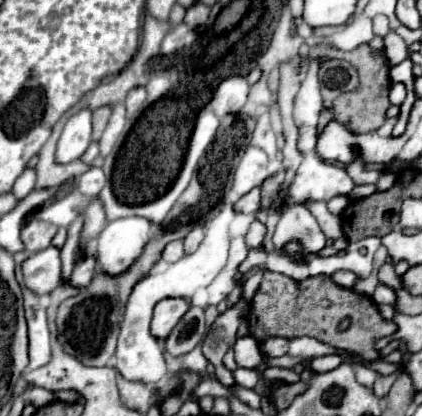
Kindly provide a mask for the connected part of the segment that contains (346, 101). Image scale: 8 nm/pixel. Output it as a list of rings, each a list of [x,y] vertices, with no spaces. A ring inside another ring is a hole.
[[[361,45],[361,47],[353,49],[351,53],[345,53],[343,59],[349,61],[349,63],[357,69],[361,87],[359,87],[357,91],[343,93],[343,95],[339,95],[339,97],[333,101],[335,119],[337,119],[339,123],[347,125],[347,127],[349,127],[351,131],[355,131],[355,133],[375,131],[375,129],[379,129],[379,125],[383,125],[383,121],[385,121],[385,111],[389,109],[387,93],[389,93],[391,81],[389,81],[389,63],[387,63],[387,59],[385,59],[385,53],[383,53],[383,49],[381,49],[381,51],[373,51],[369,45]]]

